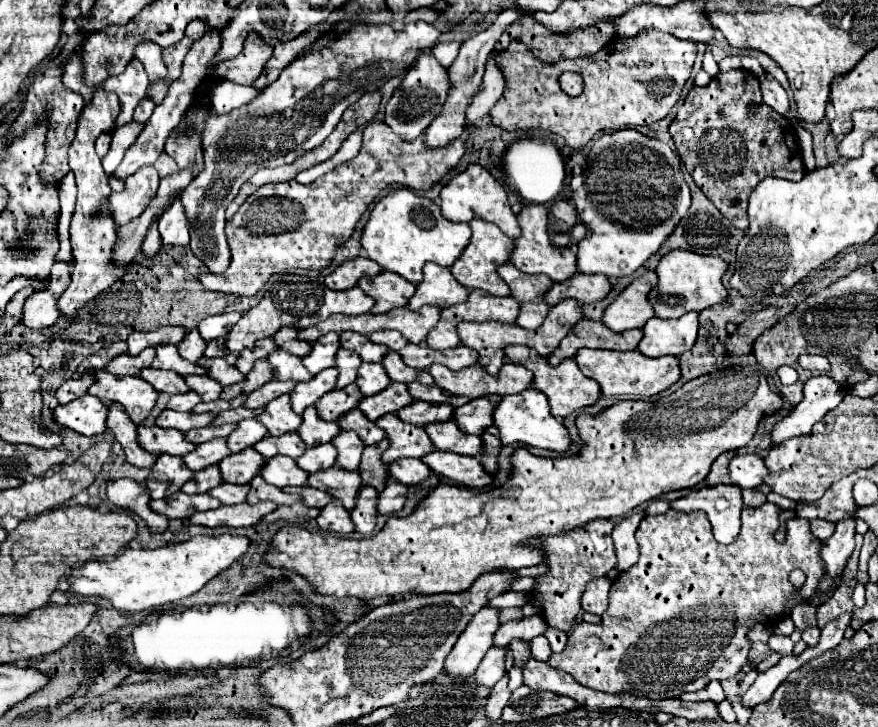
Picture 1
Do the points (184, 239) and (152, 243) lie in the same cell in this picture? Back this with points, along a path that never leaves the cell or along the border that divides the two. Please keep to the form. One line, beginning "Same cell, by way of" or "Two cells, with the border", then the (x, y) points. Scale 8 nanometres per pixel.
Two cells, with the border (163, 246), (162, 238), (160, 237), (160, 232), (158, 229), (158, 221), (159, 218), (171, 207), (170, 203)

